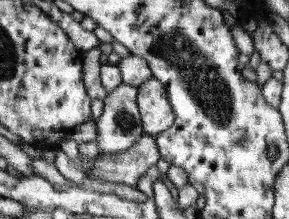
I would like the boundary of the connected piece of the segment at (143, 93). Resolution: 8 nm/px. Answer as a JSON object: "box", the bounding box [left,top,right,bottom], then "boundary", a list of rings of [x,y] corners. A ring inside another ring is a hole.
{"box":[138,77,174,138],"boundary":[[[153,77],[138,88],[138,109],[142,116],[144,134],[157,138],[174,124],[174,110],[171,110],[166,86]]]}

